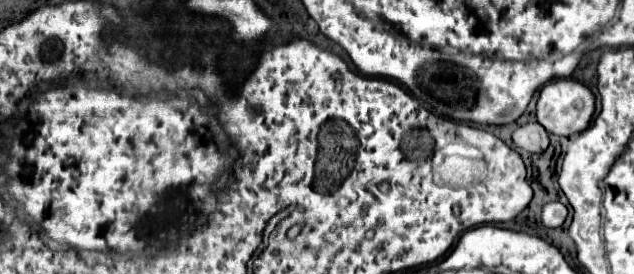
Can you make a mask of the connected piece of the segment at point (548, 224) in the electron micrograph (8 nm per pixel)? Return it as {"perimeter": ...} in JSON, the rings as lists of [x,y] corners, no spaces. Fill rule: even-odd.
{"perimeter":[[[549,202],[543,206],[541,222],[545,228],[559,228],[567,218],[567,208],[561,202]]]}

